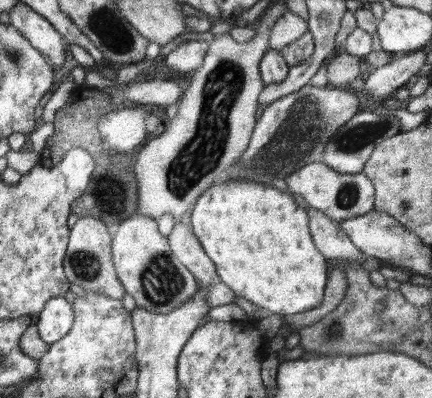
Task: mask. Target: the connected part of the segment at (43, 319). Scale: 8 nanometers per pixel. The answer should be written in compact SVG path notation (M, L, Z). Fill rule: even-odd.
M64 297L50 298L38 316L38 334L46 343L59 341L72 328L74 317L73 305Z

